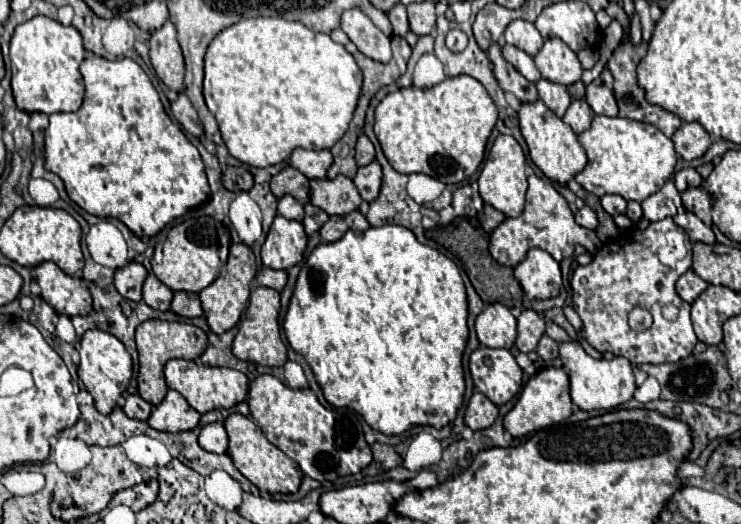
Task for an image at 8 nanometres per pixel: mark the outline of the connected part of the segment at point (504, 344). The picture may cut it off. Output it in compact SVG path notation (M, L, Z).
M499 302L487 304L475 322L479 342L489 348L511 348L517 336L515 326L515 316Z

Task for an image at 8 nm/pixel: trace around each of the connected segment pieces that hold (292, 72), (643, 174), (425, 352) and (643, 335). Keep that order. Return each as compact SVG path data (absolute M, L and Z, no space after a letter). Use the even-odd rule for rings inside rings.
M259 16L241 20L219 32L204 56L203 96L217 118L223 142L233 158L257 168L287 160L295 148L331 148L351 122L361 84L363 74L343 44L333 42L329 34L283 18Z
M595 116L589 130L579 134L579 142L587 152L587 166L575 176L575 180L591 194L619 194L625 200L645 200L661 190L665 180L675 172L677 152L671 138L659 128L645 122L627 120L621 116Z
M385 224L379 228L369 228L367 232L351 230L337 242L321 242L309 254L305 266L299 272L299 278L293 290L293 302L289 304L289 310L283 320L283 330L291 348L303 354L311 370L315 370L315 378L323 390L325 400L335 408L351 408L359 412L373 430L379 430L389 436L403 434L407 428L419 426L419 424L429 424L439 430L455 420L457 410L463 404L465 378L463 378L461 356L467 344L467 294L465 294L461 270L445 254L421 244L409 228L403 228L399 224Z
M659 220L651 222L645 230L625 230L619 238L605 244L595 254L591 264L579 266L573 272L573 308L577 310L585 326L579 336L583 336L595 350L613 352L615 356L623 356L633 364L677 362L693 352L697 336L689 318L691 304L681 300L675 292L677 278L685 270L689 270L689 266L669 268L663 266L657 256L657 250L665 244L665 232L671 228L671 224L671 220ZM665 304L673 304L679 308L677 320L671 322L663 318L661 310ZM637 306L647 308L653 314L653 326L645 332L635 332L627 324L627 314Z

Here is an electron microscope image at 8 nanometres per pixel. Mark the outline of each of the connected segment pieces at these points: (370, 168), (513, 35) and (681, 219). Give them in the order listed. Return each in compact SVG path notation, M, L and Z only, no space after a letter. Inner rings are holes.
M373 160L367 166L361 166L353 178L359 194L363 200L373 202L379 196L379 188L381 188L381 166L377 160Z
M513 20L505 28L505 42L525 50L531 56L535 56L539 52L539 48L543 46L543 38L541 38L539 30L535 28L533 22L527 22L527 20Z
M681 210L681 212L675 216L675 224L681 226L693 242L715 244L715 234L713 234L713 230L711 230L709 226L705 226L693 212Z

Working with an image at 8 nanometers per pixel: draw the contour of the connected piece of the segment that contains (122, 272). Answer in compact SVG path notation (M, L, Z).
M129 262L123 268L115 270L115 288L129 300L141 300L141 286L147 278L147 270L139 262Z

